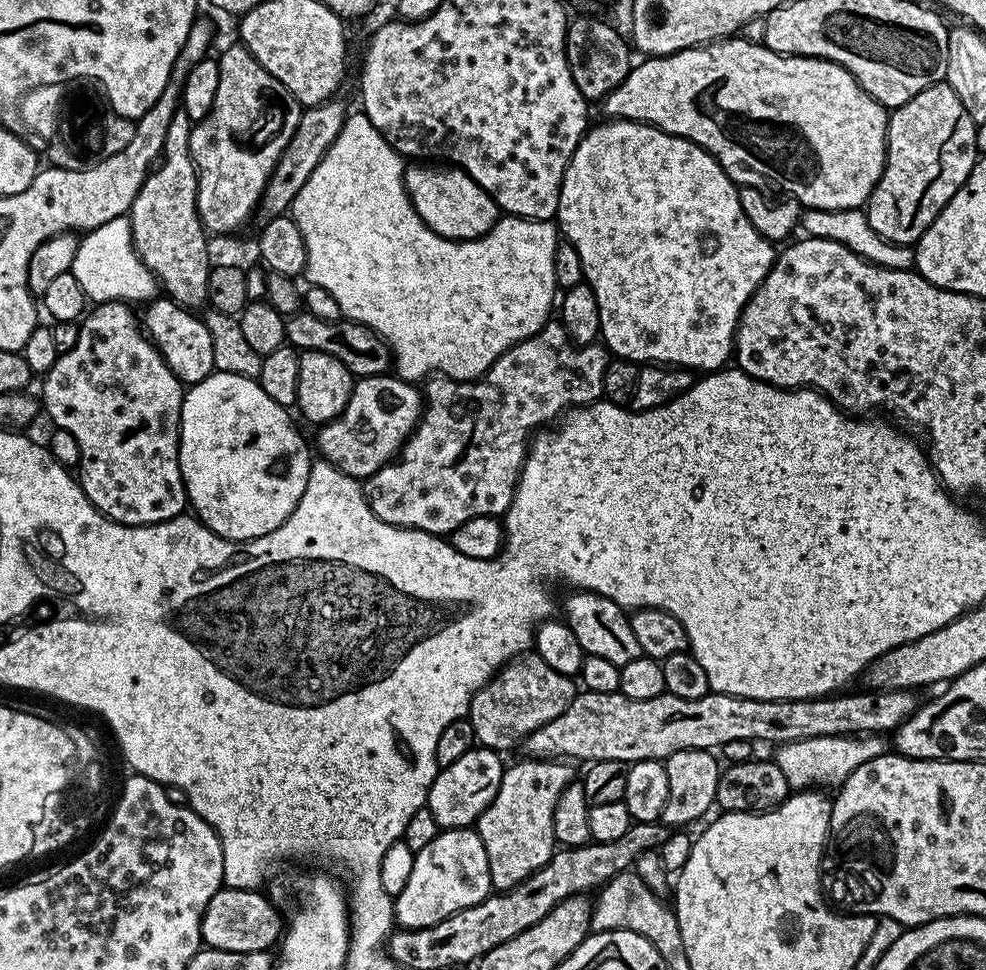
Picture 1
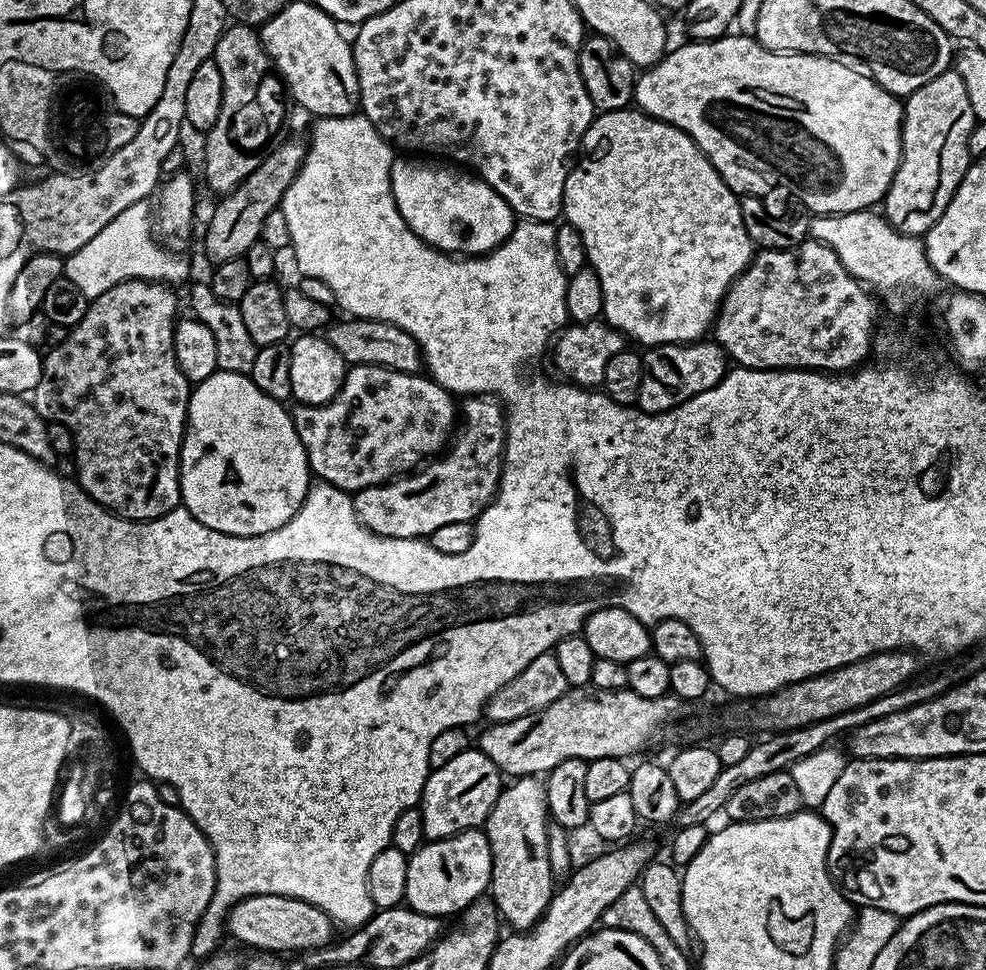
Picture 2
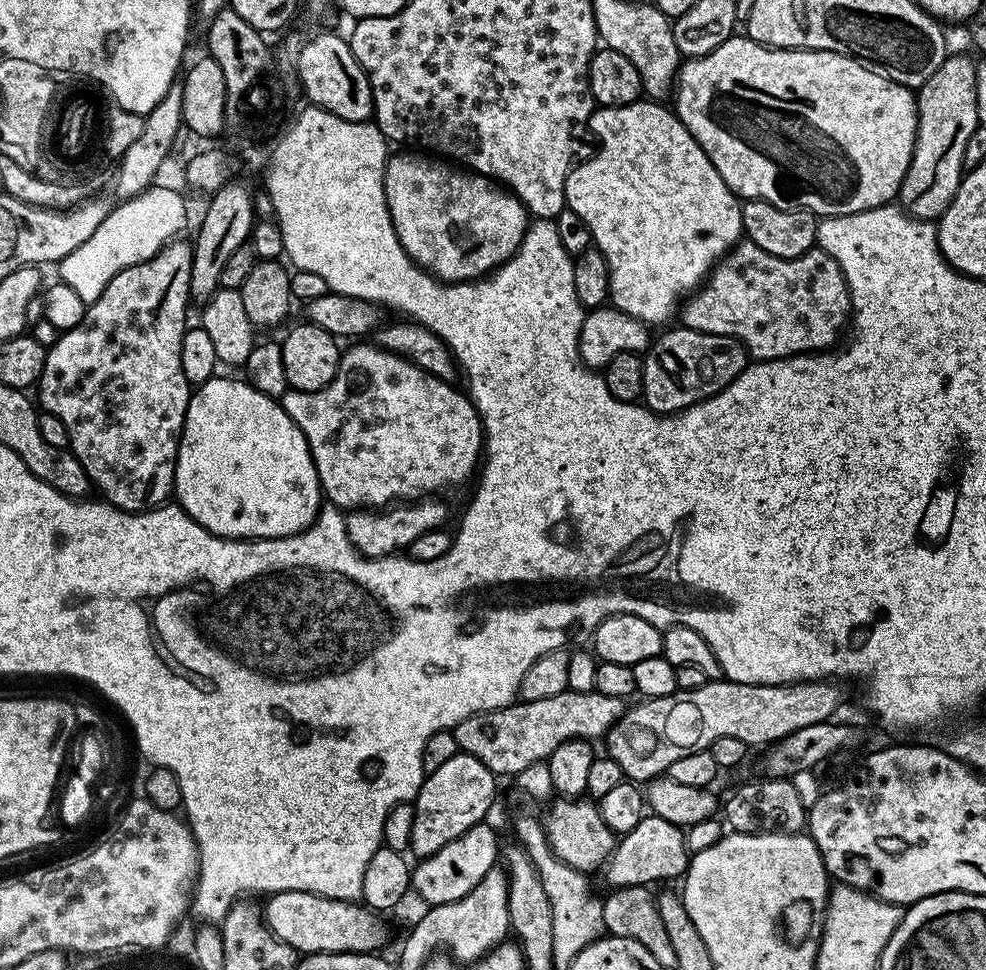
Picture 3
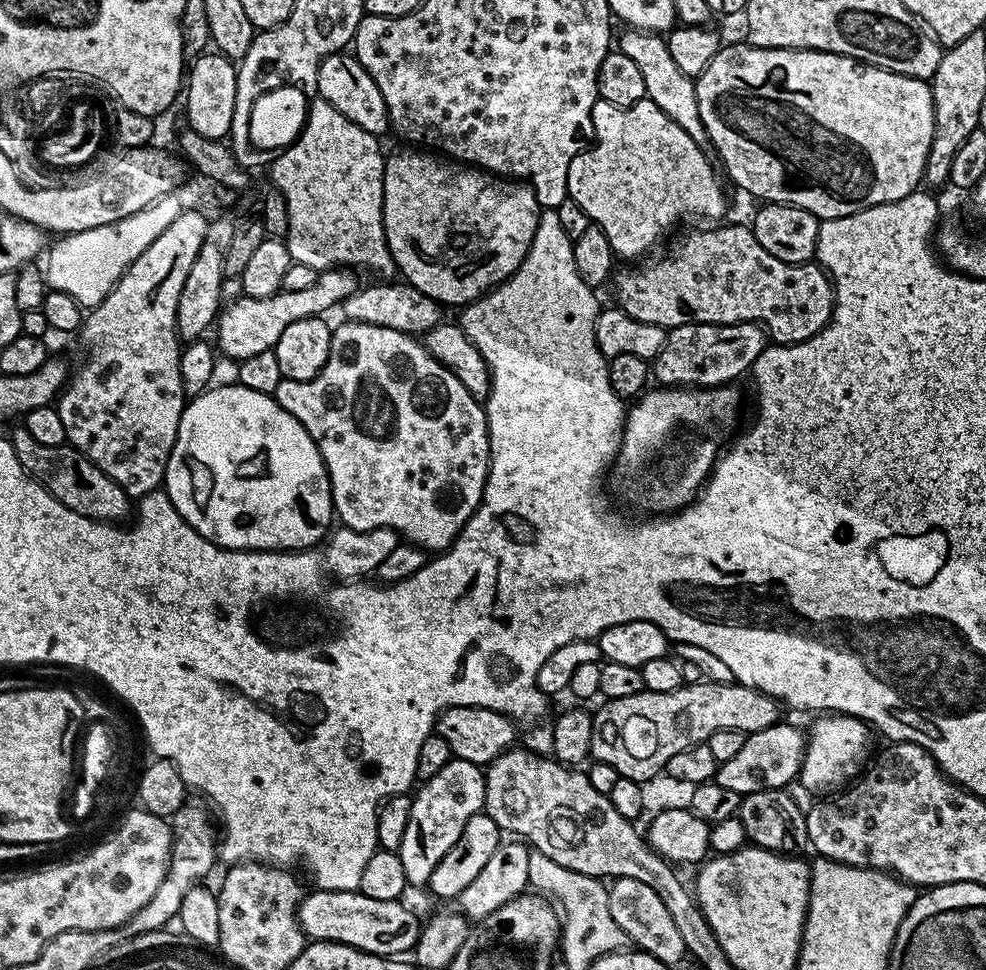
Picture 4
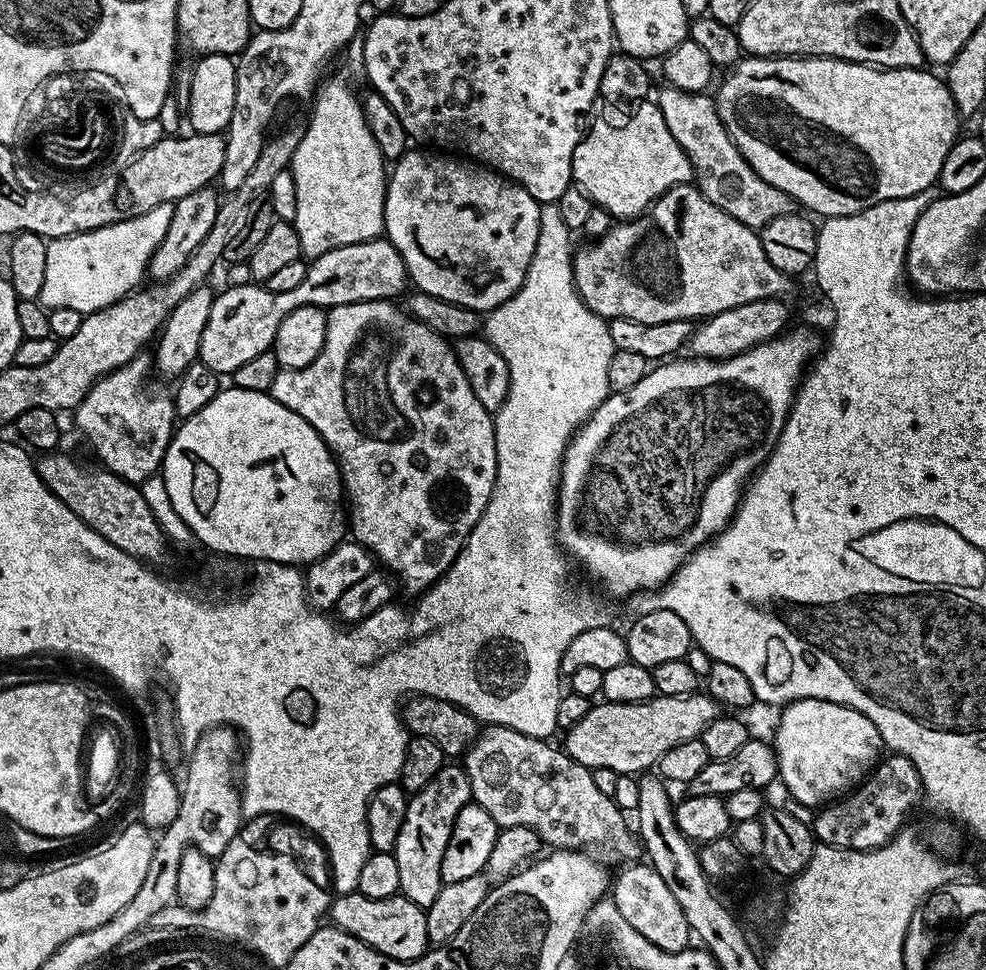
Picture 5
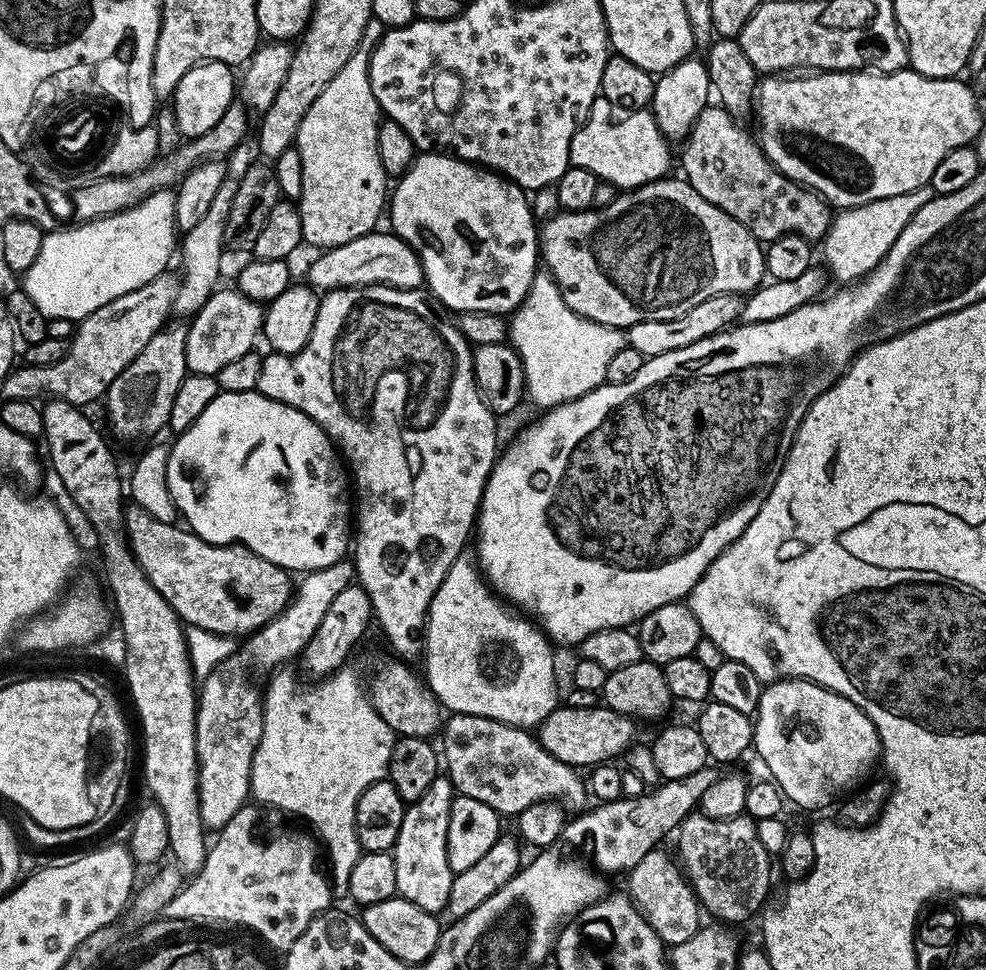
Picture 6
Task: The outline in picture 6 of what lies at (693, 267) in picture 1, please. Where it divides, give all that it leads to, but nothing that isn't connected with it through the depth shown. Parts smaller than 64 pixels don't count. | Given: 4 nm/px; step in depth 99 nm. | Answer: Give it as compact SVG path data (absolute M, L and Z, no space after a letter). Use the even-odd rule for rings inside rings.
M598 98L592 103L588 119L580 125L570 142L568 155L571 167L590 170L605 185L613 184L616 190L641 188L651 180L663 180L669 175L668 167L674 156L668 153L669 141L660 135L660 128L651 111L627 110L616 114L610 101Z

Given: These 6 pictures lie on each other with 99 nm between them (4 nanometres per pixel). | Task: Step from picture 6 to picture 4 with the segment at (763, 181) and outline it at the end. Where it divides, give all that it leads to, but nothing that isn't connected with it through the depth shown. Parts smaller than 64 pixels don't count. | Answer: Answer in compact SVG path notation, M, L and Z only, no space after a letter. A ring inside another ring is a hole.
M624 30L624 33L621 36L619 33L618 36L618 51L626 54L626 58L634 58L634 63L642 73L642 79L646 81L647 99L652 100L654 106L658 106L658 110L666 114L666 118L678 122L678 126L682 126L682 130L686 130L686 134L690 134L690 138L694 138L696 144L707 145L708 135L704 132L698 114L696 81L693 77L682 74L682 70L678 70L678 65L674 63L674 57L668 49L667 39L654 32Z

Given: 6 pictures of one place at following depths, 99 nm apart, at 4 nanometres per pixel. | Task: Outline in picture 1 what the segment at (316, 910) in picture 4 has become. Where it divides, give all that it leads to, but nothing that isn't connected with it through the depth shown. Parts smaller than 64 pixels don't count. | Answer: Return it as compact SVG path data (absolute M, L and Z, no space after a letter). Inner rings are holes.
M221 886L210 898L200 923L200 939L209 948L234 952L267 952L281 939L282 912L260 890Z

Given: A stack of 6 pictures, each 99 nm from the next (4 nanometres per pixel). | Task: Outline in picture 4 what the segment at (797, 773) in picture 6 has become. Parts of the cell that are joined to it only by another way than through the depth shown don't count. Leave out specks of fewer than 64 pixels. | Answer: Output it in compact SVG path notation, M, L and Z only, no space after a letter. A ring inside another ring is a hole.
M824 714L817 720L820 721L813 726L812 733L809 731L806 736L804 761L800 767L798 782L817 797L824 798L851 785L863 773L874 752L874 732L857 716Z

